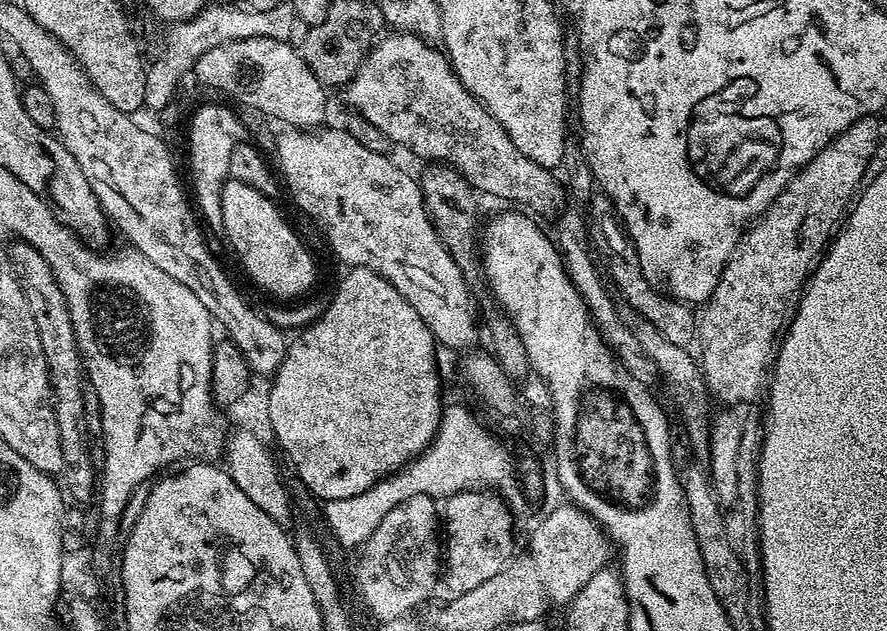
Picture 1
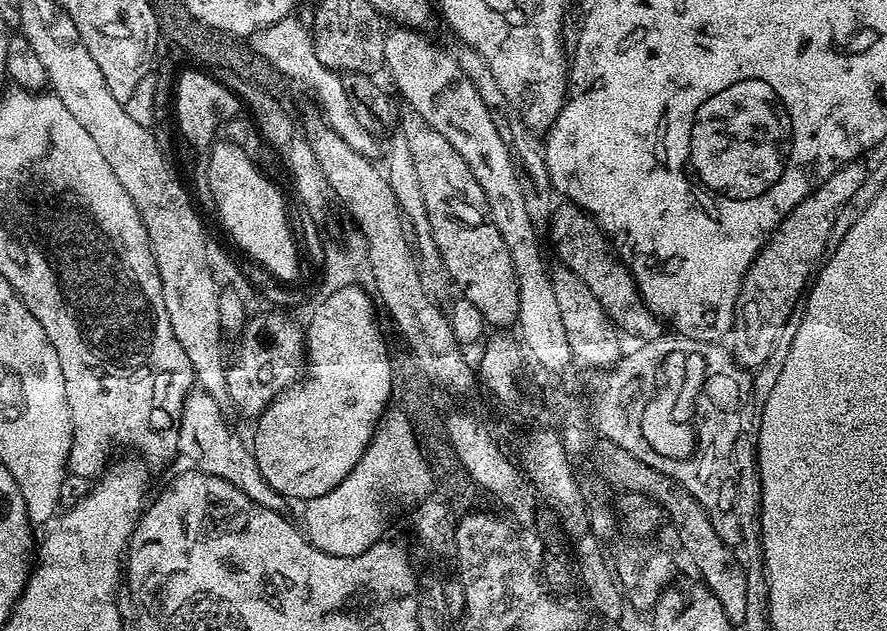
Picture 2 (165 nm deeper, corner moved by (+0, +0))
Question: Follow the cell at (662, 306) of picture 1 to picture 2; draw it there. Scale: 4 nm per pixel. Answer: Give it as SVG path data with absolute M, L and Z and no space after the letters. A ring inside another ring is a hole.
M560 202L552 212L552 224L547 239L552 239L552 248L561 265L569 268L590 288L594 297L601 303L612 323L621 333L635 337L657 337L662 332L662 322L648 308L640 293L640 286L633 278L629 265L616 265L609 256L604 242L607 239L601 231L595 216L588 215L583 207L571 202Z

